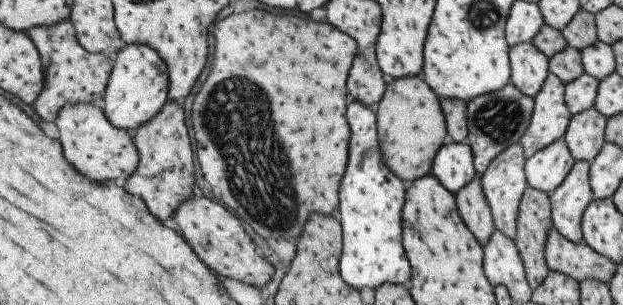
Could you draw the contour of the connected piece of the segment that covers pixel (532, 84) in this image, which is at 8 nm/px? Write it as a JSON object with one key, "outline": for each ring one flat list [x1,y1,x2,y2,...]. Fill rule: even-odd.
{"outline":[[524,42,509,48,509,81,524,95,534,97,549,74,548,58,533,46,533,43]]}

